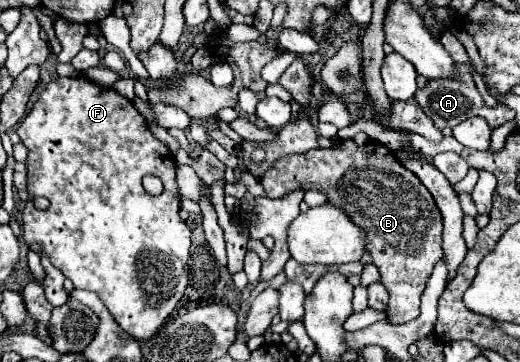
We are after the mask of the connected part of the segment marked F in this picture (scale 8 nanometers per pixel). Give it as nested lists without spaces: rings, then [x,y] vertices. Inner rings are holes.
[[[57,77],[55,81],[47,83],[39,95],[39,99],[33,103],[31,111],[23,117],[23,121],[17,127],[17,135],[21,137],[21,143],[29,149],[29,163],[27,163],[27,183],[29,183],[29,195],[31,197],[47,197],[49,199],[49,207],[45,211],[39,211],[33,207],[33,203],[29,201],[23,209],[23,239],[29,243],[31,249],[35,249],[37,253],[47,253],[51,263],[67,277],[73,281],[75,289],[87,289],[99,295],[99,299],[105,303],[105,307],[109,309],[109,313],[115,317],[115,321],[119,323],[119,327],[133,339],[137,341],[147,341],[149,337],[153,337],[153,333],[159,331],[159,327],[165,323],[165,319],[171,315],[171,311],[175,309],[175,305],[181,301],[185,289],[189,287],[189,269],[187,269],[187,261],[189,261],[189,247],[191,247],[191,229],[185,225],[185,221],[181,221],[179,217],[179,191],[175,185],[175,159],[169,153],[169,149],[151,135],[143,115],[133,107],[133,103],[125,97],[121,97],[119,93],[115,93],[111,87],[99,87],[89,79],[83,77]],[[145,175],[155,175],[163,181],[163,193],[153,197],[149,195],[143,185],[141,179]]]

